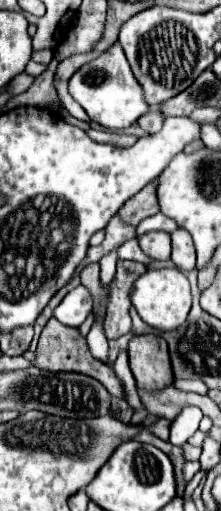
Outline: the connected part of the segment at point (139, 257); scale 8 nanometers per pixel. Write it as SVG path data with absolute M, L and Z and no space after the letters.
M130 238L130 240L126 240L126 242L120 246L118 258L124 258L124 260L126 260L126 258L128 258L128 260L136 260L136 262L142 262L142 264L146 264L146 266L152 262L152 258L150 258L150 256L144 256L144 252L140 250L136 238Z

